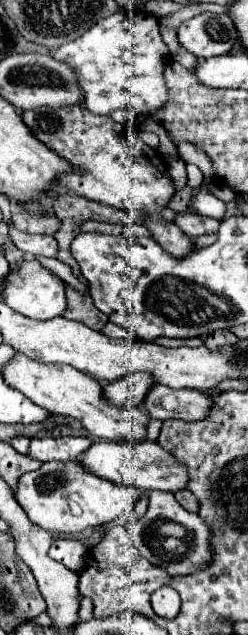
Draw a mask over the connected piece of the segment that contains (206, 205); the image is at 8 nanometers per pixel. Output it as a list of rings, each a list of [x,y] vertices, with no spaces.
[[[203,185],[203,191],[193,197],[193,207],[197,209],[199,215],[205,215],[205,217],[223,221],[227,205],[221,199],[217,199],[215,195],[211,195],[207,189],[209,189],[209,185]]]

